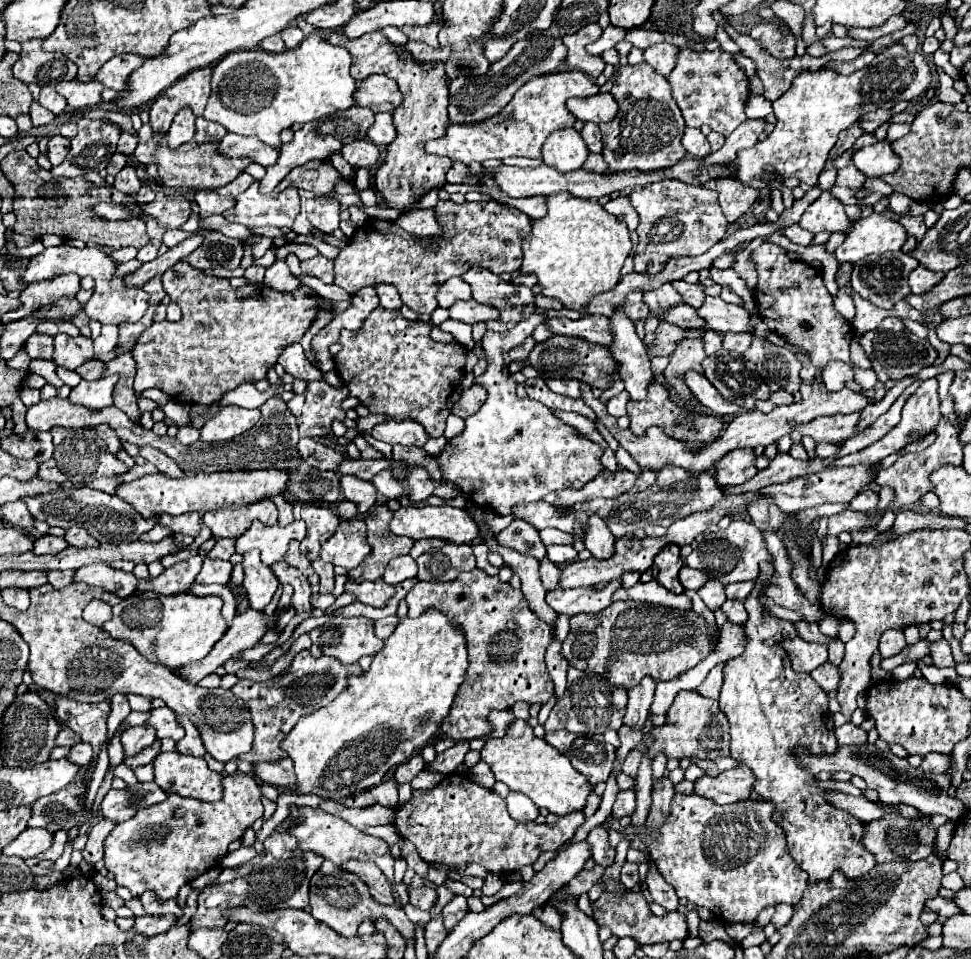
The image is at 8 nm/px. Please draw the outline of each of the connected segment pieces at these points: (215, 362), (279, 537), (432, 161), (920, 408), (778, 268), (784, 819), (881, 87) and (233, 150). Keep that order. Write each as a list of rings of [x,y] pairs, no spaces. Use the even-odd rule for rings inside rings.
[[[183,261],[165,271],[161,279],[165,293],[173,303],[181,307],[183,317],[177,323],[153,323],[137,337],[133,347],[133,359],[137,363],[135,393],[157,387],[185,405],[213,405],[219,403],[221,397],[237,385],[265,379],[269,367],[277,363],[281,351],[301,341],[311,323],[317,319],[317,309],[321,307],[321,301],[311,299],[315,291],[309,287],[301,285],[291,293],[281,293],[267,285],[245,285],[233,289],[227,279],[205,275],[199,269],[191,269],[191,265]]]
[[[255,521],[251,525],[249,531],[243,533],[243,537],[239,537],[235,543],[237,553],[245,553],[249,549],[259,549],[261,553],[261,561],[265,565],[273,565],[275,561],[283,559],[289,541],[297,539],[303,541],[305,537],[305,525],[303,521],[293,521],[287,527],[279,527],[279,525],[263,525],[261,521]]]
[[[331,31],[327,41],[333,45],[345,47],[351,57],[351,77],[365,79],[373,73],[387,75],[399,83],[399,89],[405,97],[404,102],[393,111],[393,121],[397,129],[397,139],[389,145],[385,165],[377,169],[375,175],[375,189],[383,195],[387,207],[407,209],[409,205],[417,203],[425,193],[431,189],[439,189],[445,185],[445,175],[453,161],[449,157],[437,157],[425,153],[425,143],[429,139],[439,139],[445,135],[449,119],[447,119],[447,105],[449,105],[449,83],[445,75],[445,63],[419,63],[411,57],[411,53],[401,45],[393,45],[383,33],[367,33],[359,39],[347,39],[343,33]]]
[[[929,379],[929,381],[923,381],[923,383],[919,385],[919,389],[909,397],[909,401],[907,401],[905,407],[903,407],[901,423],[899,423],[893,431],[889,431],[883,439],[879,439],[877,443],[865,447],[863,451],[857,451],[857,453],[851,453],[851,455],[847,455],[847,457],[843,457],[843,459],[837,459],[833,467],[841,467],[841,465],[847,467],[847,465],[857,465],[857,463],[877,463],[877,461],[885,459],[887,455],[899,453],[899,451],[903,451],[909,443],[915,443],[915,441],[923,439],[925,435],[929,435],[931,431],[935,431],[939,419],[941,419],[941,413],[939,413],[939,397],[937,397],[937,379]]]
[[[763,243],[759,249],[753,251],[753,261],[757,265],[759,283],[755,289],[755,299],[759,305],[759,315],[767,323],[767,327],[793,341],[795,345],[809,351],[811,361],[815,367],[825,369],[827,361],[843,361],[855,369],[855,381],[863,389],[873,389],[877,383],[875,371],[863,371],[855,367],[849,359],[849,343],[853,337],[853,327],[835,311],[833,297],[823,285],[823,277],[819,269],[803,261],[789,261],[783,247],[775,243]]]
[[[771,563],[763,565],[753,593],[745,599],[747,613],[749,613],[749,619],[745,623],[745,633],[747,633],[745,653],[725,665],[725,683],[721,689],[719,707],[727,715],[727,721],[731,725],[731,731],[729,731],[731,757],[739,761],[741,765],[747,765],[755,773],[757,795],[773,803],[775,807],[773,819],[781,823],[781,827],[785,829],[789,853],[797,861],[797,865],[809,873],[809,883],[825,881],[827,877],[831,877],[835,869],[841,869],[847,877],[861,877],[861,875],[867,875],[869,869],[875,867],[875,857],[867,849],[863,849],[863,843],[861,843],[863,823],[855,817],[849,817],[849,813],[843,813],[831,807],[831,803],[827,803],[823,797],[825,789],[811,785],[817,779],[805,769],[801,769],[797,761],[789,755],[793,745],[807,745],[813,753],[831,753],[837,749],[837,741],[833,733],[833,719],[827,707],[827,693],[809,675],[795,673],[791,669],[791,661],[787,653],[779,645],[787,637],[797,637],[795,625],[789,621],[777,619],[759,603],[759,595],[765,591],[763,583],[767,583],[771,575],[773,575],[773,565]]]
[[[891,45],[879,51],[871,65],[857,69],[851,75],[841,75],[833,69],[807,71],[795,77],[791,89],[773,103],[777,115],[775,131],[765,141],[759,141],[751,149],[739,151],[739,163],[735,175],[741,183],[775,179],[763,173],[763,167],[771,163],[779,177],[795,177],[809,187],[817,185],[817,177],[825,167],[829,151],[835,147],[839,133],[849,129],[863,113],[877,109],[891,109],[899,101],[913,101],[927,91],[931,83],[931,69],[921,53],[909,53],[903,45]]]
[[[227,133],[223,141],[217,145],[217,153],[225,157],[247,157],[251,163],[259,163],[263,167],[269,167],[277,161],[279,151],[271,149],[269,145],[263,145],[257,137],[235,137],[233,133]]]

